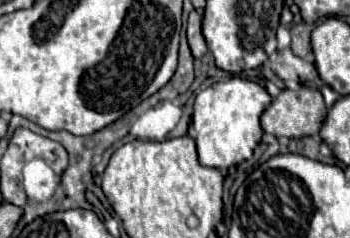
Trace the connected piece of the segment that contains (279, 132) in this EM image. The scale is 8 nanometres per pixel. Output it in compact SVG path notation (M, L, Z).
M303 85L299 91L283 89L261 115L261 127L273 137L305 137L319 133L327 113L323 95Z

